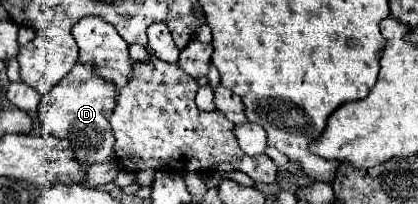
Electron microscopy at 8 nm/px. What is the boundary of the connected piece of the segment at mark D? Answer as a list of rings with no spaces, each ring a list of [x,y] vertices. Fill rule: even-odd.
[[[77,62],[73,70],[51,90],[47,92],[39,106],[37,116],[39,123],[43,122],[45,132],[67,138],[75,150],[79,162],[91,164],[105,164],[115,162],[113,156],[113,130],[109,126],[109,114],[115,110],[117,102],[117,88],[113,82],[95,74],[95,66],[83,66]]]

